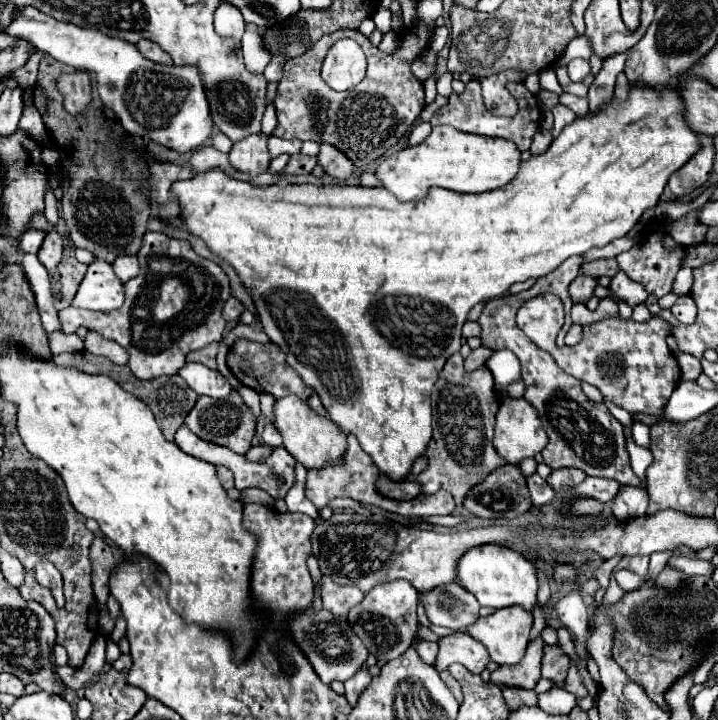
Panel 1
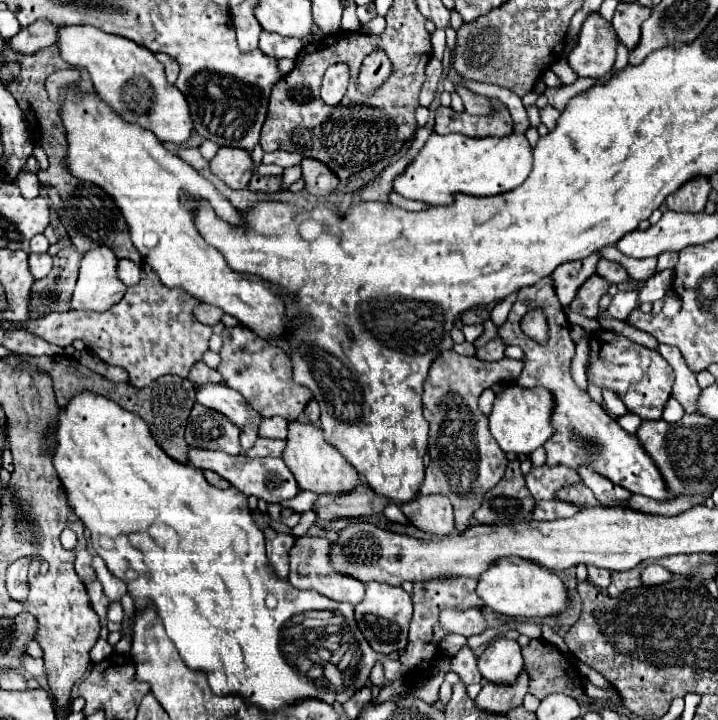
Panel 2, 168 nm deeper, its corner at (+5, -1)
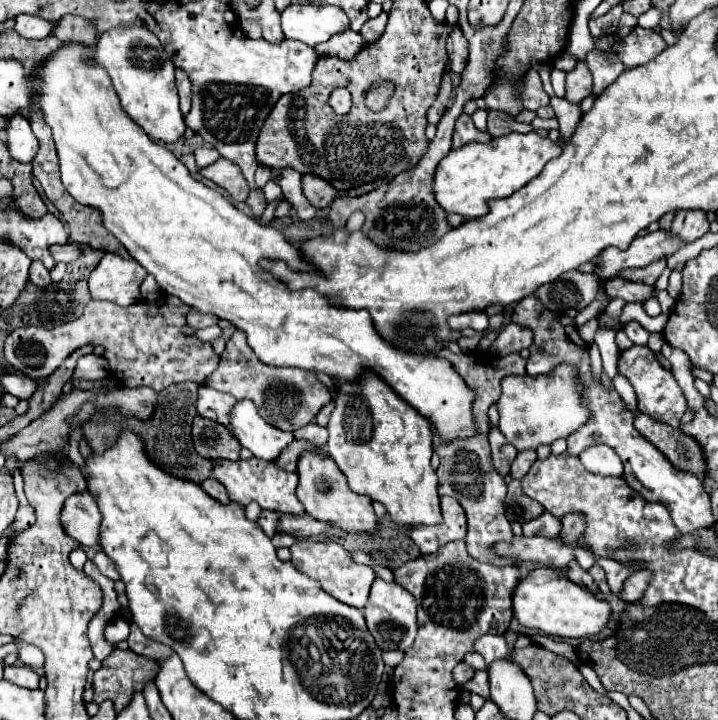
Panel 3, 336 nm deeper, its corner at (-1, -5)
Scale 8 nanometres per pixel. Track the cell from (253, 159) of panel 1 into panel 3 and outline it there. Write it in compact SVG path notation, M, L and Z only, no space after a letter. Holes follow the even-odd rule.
M220 158L216 160L214 164L206 166L200 170L200 174L208 180L212 180L214 184L218 184L220 188L228 190L228 194L238 200L238 202L244 202L248 198L248 182L244 180L242 172L238 170L238 166L226 158Z

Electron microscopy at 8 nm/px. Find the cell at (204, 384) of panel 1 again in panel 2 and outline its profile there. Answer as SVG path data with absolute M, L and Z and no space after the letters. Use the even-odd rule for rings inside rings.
M204 384L194 386L194 390L196 390L196 402L226 414L238 428L242 428L250 418L256 424L260 422L260 414L252 410L248 402L244 402L240 392L228 388L226 384Z

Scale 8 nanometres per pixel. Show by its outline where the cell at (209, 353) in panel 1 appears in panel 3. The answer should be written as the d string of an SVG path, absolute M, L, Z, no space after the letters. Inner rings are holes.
M200 386L198 404L196 404L198 416L220 422L222 426L226 426L230 430L230 410L234 404L236 404L234 396L222 394L222 392L208 388L208 386Z

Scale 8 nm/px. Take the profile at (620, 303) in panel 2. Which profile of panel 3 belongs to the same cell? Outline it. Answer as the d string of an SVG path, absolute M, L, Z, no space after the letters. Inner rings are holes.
M628 322L628 324L624 324L624 332L626 332L626 336L628 336L634 344L638 344L638 346L646 346L646 344L648 344L650 334L648 334L638 322Z

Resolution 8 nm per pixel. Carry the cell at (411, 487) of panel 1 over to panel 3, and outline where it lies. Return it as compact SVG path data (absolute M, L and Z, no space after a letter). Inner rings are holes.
M282 514L278 520L278 532L276 534L290 534L294 538L308 538L308 536L316 536L320 532L326 532L330 528L332 528L330 524L318 522L310 514L300 514L300 516Z

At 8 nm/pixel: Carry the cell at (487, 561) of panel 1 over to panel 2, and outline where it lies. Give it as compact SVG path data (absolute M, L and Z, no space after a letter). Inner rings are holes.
M502 558L500 562L494 562L494 566L488 566L488 570L480 574L476 594L486 608L512 618L544 618L558 614L564 610L568 596L558 574L524 558Z

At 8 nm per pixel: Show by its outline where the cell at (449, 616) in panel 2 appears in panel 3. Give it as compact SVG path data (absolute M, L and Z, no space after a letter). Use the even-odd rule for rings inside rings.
M486 634L482 638L476 640L476 652L480 652L486 660L486 670L490 668L490 662L496 662L498 658L506 658L510 648L504 640L504 636L494 636L494 634Z

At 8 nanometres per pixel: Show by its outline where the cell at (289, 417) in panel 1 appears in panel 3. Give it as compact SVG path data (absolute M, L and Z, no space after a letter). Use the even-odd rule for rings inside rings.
M304 452L298 460L298 500L304 504L306 512L326 524L332 524L334 528L340 528L348 534L360 532L360 534L376 534L378 532L378 518L372 510L372 500L368 496L358 496L348 488L348 482L344 474L338 470L336 462L332 458L320 458L316 452Z

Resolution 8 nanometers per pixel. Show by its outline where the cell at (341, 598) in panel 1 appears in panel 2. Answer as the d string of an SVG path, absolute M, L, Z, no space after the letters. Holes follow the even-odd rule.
M300 536L296 538L296 544L290 552L290 584L300 588L300 590L316 590L318 594L332 598L336 602L350 602L358 604L364 598L364 584L338 574L330 562L328 562L328 550L330 550L330 540L326 538L310 538L310 536Z

